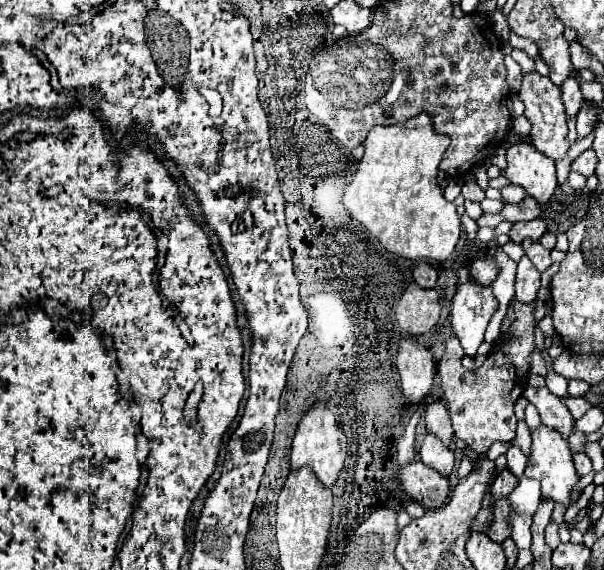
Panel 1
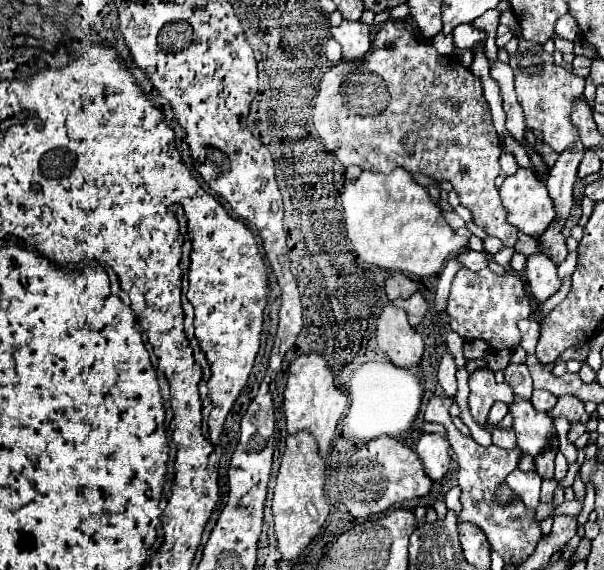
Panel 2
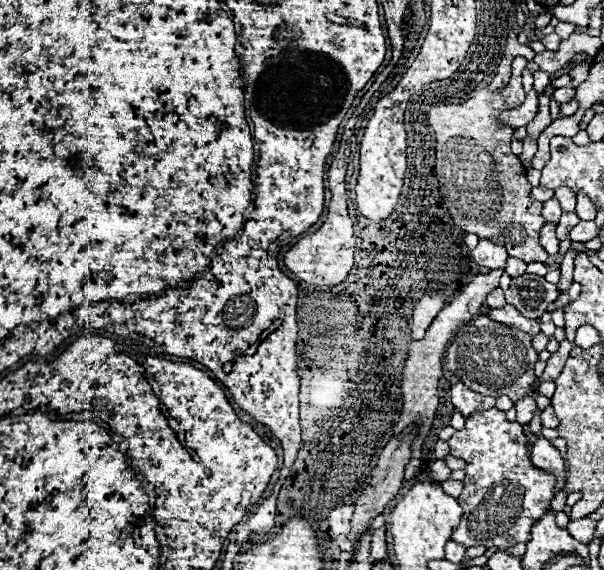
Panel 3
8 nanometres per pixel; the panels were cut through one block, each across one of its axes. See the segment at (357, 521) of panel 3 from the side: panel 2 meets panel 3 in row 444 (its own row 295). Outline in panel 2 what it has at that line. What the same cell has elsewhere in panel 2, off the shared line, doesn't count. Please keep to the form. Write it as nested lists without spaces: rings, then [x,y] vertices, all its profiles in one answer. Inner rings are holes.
[[[392,274],[392,276],[388,276],[384,288],[386,288],[386,296],[388,296],[388,300],[410,298],[410,296],[418,290],[416,282],[410,280],[410,278],[404,276],[404,274]]]

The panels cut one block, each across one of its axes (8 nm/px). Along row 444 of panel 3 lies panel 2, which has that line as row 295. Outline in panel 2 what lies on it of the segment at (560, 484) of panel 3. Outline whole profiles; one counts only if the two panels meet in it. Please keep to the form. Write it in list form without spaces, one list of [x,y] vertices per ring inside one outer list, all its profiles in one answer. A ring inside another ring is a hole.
[[[532,254],[526,262],[526,278],[530,286],[530,294],[538,304],[546,302],[560,288],[560,278],[556,274],[556,266],[544,254]]]

